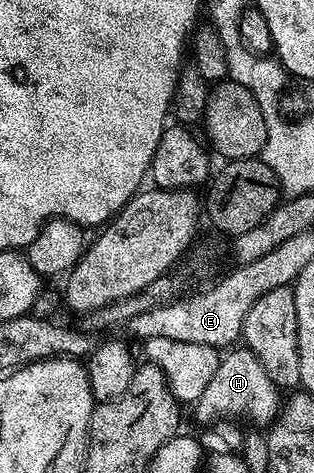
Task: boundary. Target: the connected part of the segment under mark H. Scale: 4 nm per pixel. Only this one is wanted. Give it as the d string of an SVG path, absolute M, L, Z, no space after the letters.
M240 345L229 350L221 358L218 369L214 369L214 377L210 377L210 385L206 385L202 397L194 404L197 417L216 419L219 415L240 415L243 411L248 411L249 417L256 422L253 424L270 425L273 423L282 406L274 405L274 403L282 403L282 401L274 401L274 393L272 393L274 389L270 389L268 385L269 375L262 373L262 369L258 371L258 367L264 366L258 365L258 357L248 350L247 346Z

